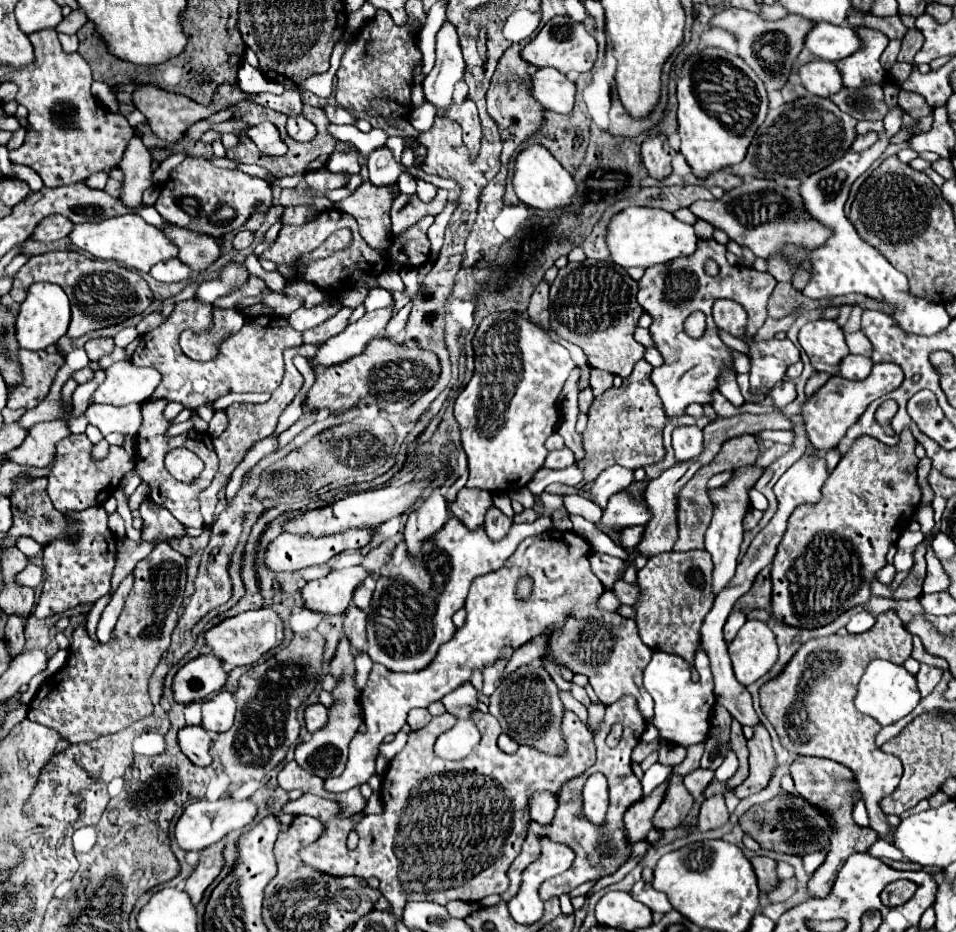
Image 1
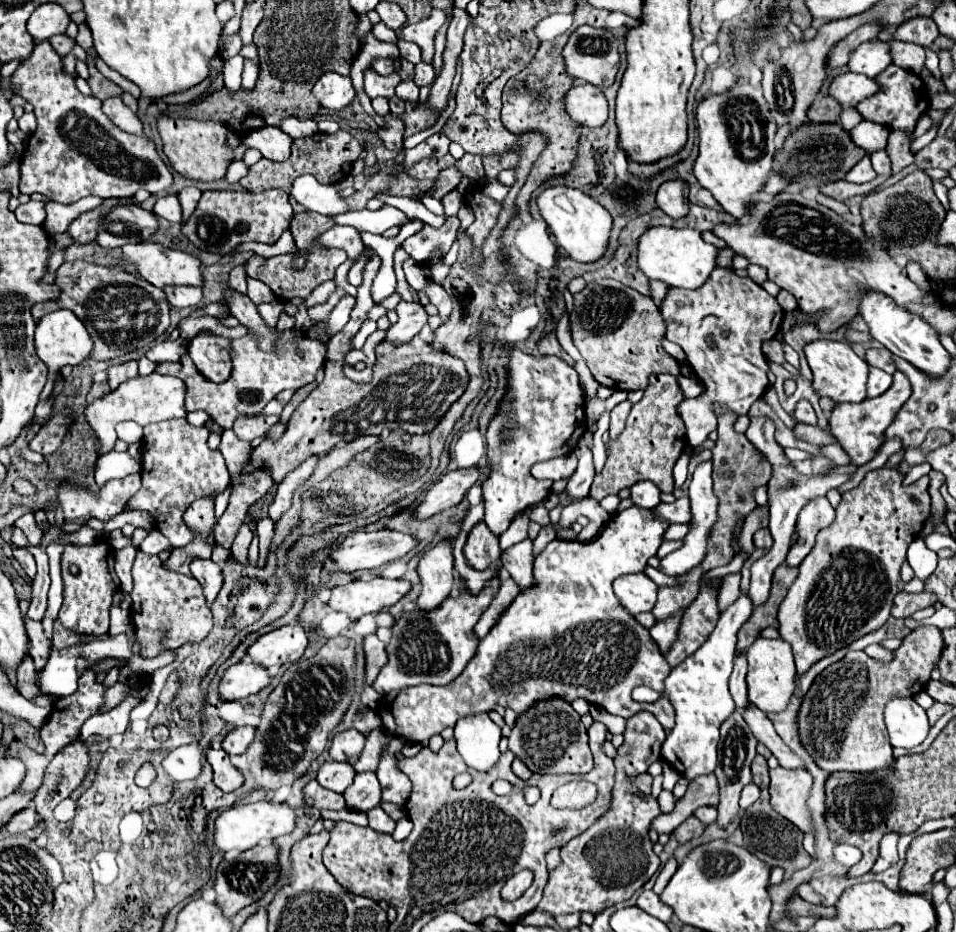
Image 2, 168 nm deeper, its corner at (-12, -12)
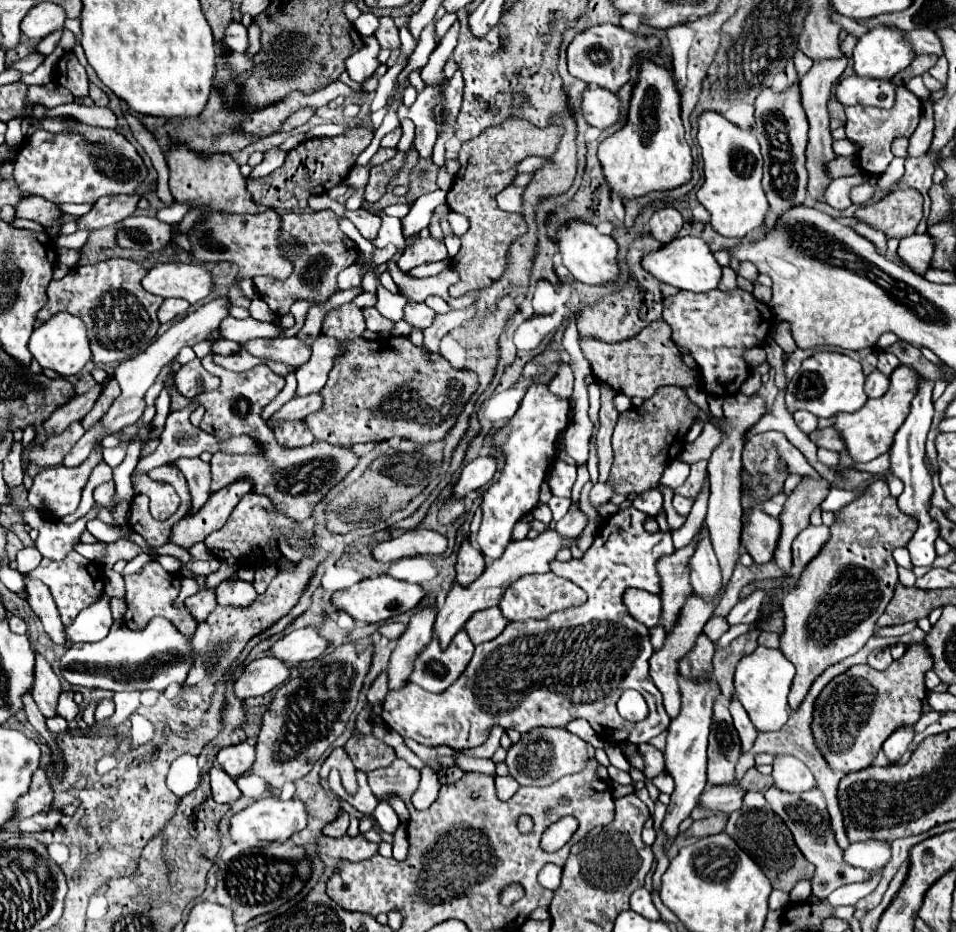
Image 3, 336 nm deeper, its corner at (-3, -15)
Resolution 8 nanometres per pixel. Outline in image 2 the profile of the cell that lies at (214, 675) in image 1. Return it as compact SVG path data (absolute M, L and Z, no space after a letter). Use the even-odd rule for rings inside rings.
M242 660L224 672L218 684L218 690L220 690L222 700L240 700L240 698L260 692L268 684L270 684L270 676L266 668L254 662Z

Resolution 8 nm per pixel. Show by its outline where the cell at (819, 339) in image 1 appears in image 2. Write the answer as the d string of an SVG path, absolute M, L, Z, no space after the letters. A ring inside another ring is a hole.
M814 340L804 348L808 366L814 374L814 390L818 396L828 396L834 402L862 402L866 398L866 378L868 364L856 356L848 342L836 340Z

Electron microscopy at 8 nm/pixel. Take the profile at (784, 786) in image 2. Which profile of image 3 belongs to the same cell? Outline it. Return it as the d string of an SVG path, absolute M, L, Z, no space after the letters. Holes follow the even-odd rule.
M771 787L765 793L765 799L769 801L771 809L785 821L785 825L793 833L793 839L795 839L797 847L807 857L807 861L811 861L815 865L815 875L811 879L815 897L825 899L839 885L861 883L861 881L871 879L871 875L867 871L851 867L843 861L843 849L835 841L835 835L833 835L833 829L831 829L831 823L829 823L827 803L825 803L825 797L821 795L819 789L811 789L811 791L805 791L805 793L797 795L797 793L783 793L777 787Z

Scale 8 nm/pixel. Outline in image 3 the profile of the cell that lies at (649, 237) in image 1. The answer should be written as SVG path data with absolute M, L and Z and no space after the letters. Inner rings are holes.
M677 237L667 247L661 247L659 251L645 255L643 267L661 283L669 283L673 287L695 293L707 293L711 289L717 289L717 283L721 279L721 265L715 261L709 245L699 237Z

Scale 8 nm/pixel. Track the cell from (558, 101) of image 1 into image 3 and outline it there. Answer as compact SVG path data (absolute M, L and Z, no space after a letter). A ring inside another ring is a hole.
M591 87L583 95L583 115L585 119L597 127L597 129L607 129L621 119L621 103L617 93L611 93L601 87Z

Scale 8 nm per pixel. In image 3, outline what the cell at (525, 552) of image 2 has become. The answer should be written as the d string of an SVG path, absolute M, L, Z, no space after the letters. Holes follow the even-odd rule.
M543 573L543 575L525 575L521 579L517 579L515 583L509 585L509 589L505 589L501 601L499 601L499 609L505 615L507 621L527 621L527 619L545 619L547 615L551 615L553 611L563 611L569 607L579 607L581 603L585 603L587 595L581 587L577 587L575 583L557 577L553 573Z

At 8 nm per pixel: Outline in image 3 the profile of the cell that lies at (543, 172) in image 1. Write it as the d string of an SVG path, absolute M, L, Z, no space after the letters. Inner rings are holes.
M571 221L569 225L563 225L557 241L559 253L563 257L563 265L569 269L569 273L587 285L607 285L615 283L619 279L619 263L617 263L617 253L619 247L613 237L599 233L595 227L583 221Z

